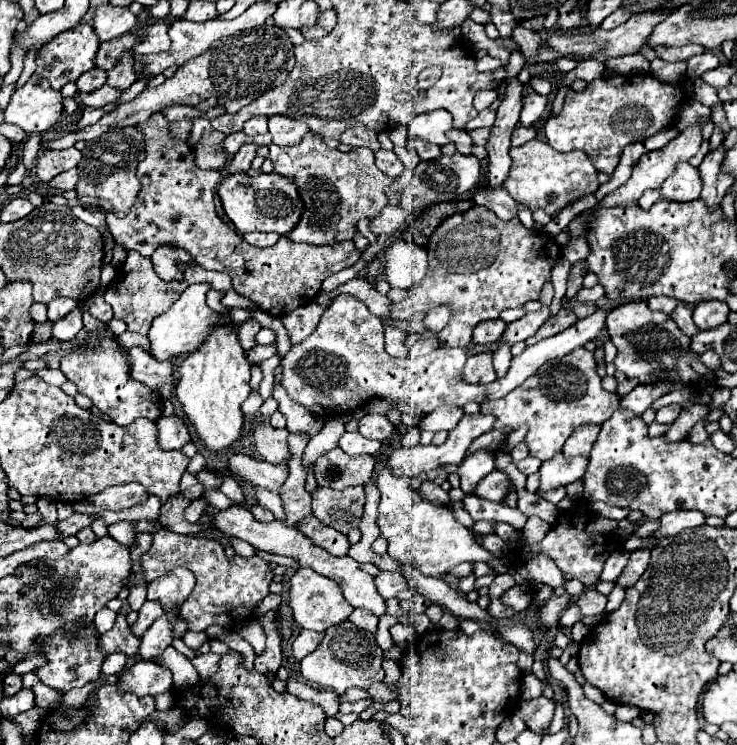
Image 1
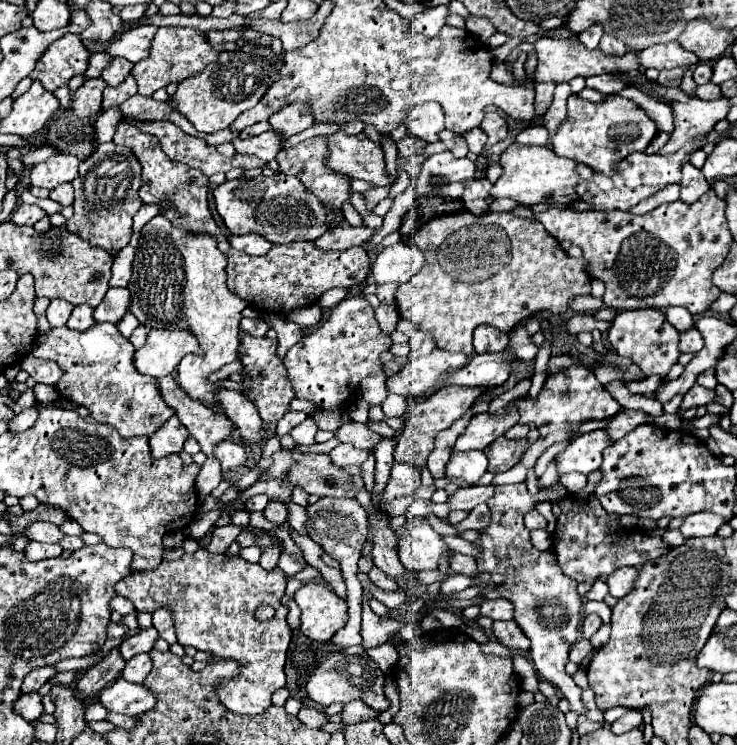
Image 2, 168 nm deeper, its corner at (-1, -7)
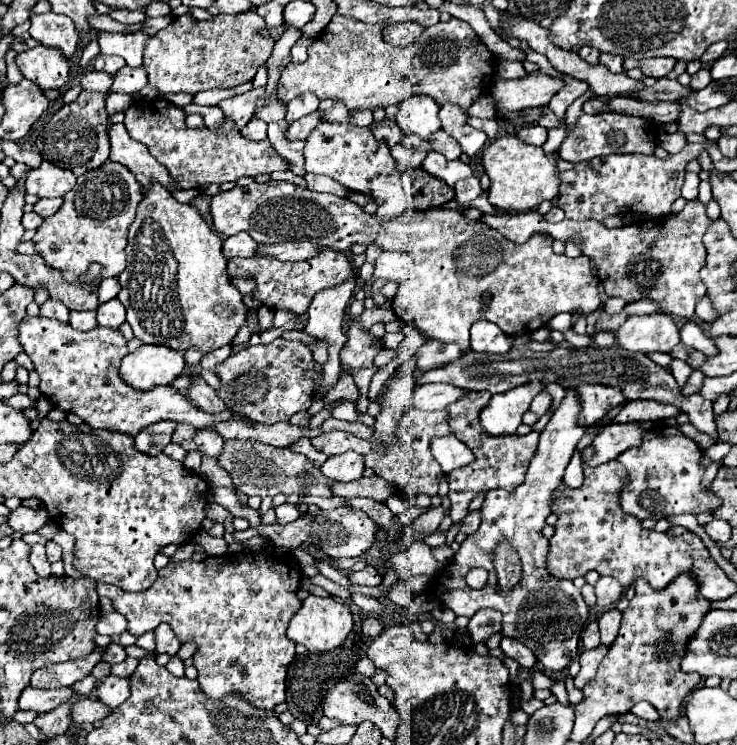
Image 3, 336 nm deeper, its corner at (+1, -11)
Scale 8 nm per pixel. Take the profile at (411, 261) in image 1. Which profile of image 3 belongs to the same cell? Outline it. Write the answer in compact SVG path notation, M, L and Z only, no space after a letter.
M382 251L378 255L376 267L374 267L374 279L384 277L388 281L404 281L408 277L408 271L412 267L412 257L408 253L398 251Z

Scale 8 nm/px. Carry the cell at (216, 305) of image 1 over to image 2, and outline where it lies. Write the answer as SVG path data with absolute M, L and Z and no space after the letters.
M164 215L152 217L142 229L128 291L130 311L140 323L150 329L174 323L178 329L190 329L196 335L202 355L192 353L184 357L178 385L190 399L216 407L216 393L224 381L210 381L210 375L222 365L240 359L240 319L244 307L248 307L226 285L226 255L218 249L216 241L210 235L180 231Z

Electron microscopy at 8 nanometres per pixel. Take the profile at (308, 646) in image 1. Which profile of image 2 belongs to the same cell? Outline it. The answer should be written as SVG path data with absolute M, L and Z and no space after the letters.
M322 497L318 499L318 503L308 505L308 521L306 521L306 529L310 539L314 539L316 543L320 543L324 547L324 551L328 555L332 555L336 561L340 561L340 569L342 569L342 577L344 583L348 587L348 623L344 629L340 629L334 639L328 639L326 645L330 647L348 647L348 645L358 645L362 643L362 635L360 635L360 615L362 615L362 585L358 579L358 559L360 559L360 549L366 541L366 525L368 525L368 515L362 509L362 505L356 499L336 499L336 497Z

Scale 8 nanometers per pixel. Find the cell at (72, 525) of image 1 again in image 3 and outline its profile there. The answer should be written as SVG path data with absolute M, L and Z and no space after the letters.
M20 505L18 509L10 511L6 521L14 531L32 533L32 531L38 531L40 527L44 527L48 523L48 511L44 511L44 507L28 509L28 507Z

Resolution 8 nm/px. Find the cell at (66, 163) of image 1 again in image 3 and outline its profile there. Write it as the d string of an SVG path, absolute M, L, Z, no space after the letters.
M42 161L38 169L32 169L26 177L26 193L36 197L64 197L76 185L76 175L70 169L60 169L48 161Z

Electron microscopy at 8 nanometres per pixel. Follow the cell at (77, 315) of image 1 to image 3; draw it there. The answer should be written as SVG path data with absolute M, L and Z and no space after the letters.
M70 311L70 325L80 331L90 331L98 325L96 313L94 311Z

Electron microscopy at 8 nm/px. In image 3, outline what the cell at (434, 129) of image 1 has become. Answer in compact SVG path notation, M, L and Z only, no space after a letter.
M412 95L398 105L396 121L404 133L414 133L420 139L428 139L440 129L438 109L440 105L426 95Z

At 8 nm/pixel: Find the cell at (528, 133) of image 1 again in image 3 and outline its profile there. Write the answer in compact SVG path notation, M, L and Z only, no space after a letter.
M526 125L526 127L518 129L518 137L530 145L544 145L544 141L548 137L548 129L540 127L540 125Z

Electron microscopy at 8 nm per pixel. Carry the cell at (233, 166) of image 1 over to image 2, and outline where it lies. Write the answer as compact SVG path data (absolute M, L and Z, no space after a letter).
M268 131L268 133L262 133L258 137L252 137L252 139L240 139L236 137L234 139L234 149L242 155L254 155L262 161L272 161L276 157L276 153L280 151L280 143L282 139L278 139L278 135L274 131Z

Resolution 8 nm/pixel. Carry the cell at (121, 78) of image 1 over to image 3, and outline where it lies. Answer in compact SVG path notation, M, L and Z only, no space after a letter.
M96 55L96 59L94 59L94 67L98 69L98 71L106 71L106 73L110 73L110 75L114 75L118 69L122 69L126 63L124 63L124 59L122 57L114 57L114 55Z

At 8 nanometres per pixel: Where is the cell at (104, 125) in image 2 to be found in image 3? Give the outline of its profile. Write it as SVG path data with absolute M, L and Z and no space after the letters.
M112 93L106 99L106 111L112 115L112 113L118 113L118 111L124 111L124 107L128 107L130 103L132 103L132 95Z

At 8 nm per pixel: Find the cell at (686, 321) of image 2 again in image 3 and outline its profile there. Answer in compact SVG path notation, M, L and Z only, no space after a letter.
M686 323L686 325L682 325L680 335L682 335L682 343L694 347L696 351L702 351L706 357L716 355L716 345L714 345L714 341L712 341L710 337L706 337L704 331L702 331L696 323Z

